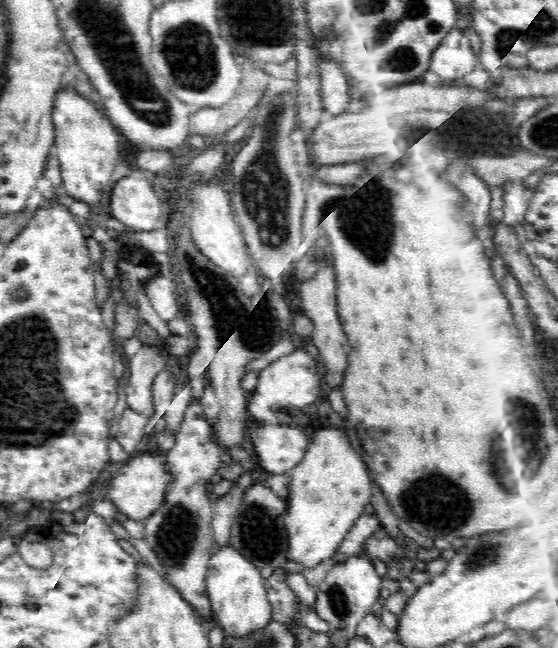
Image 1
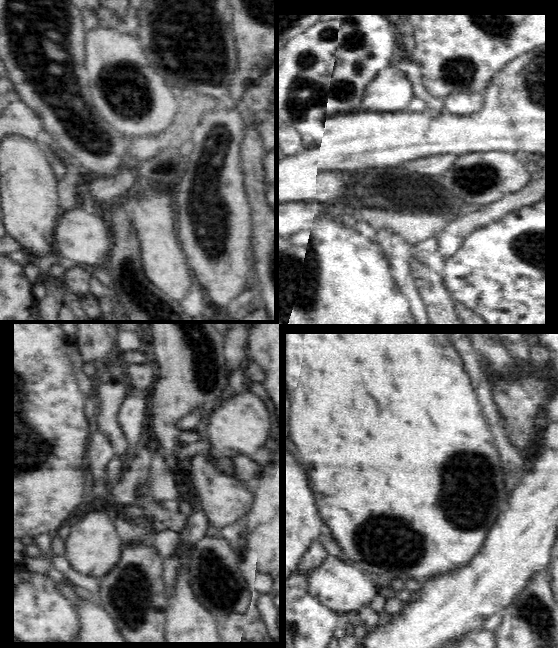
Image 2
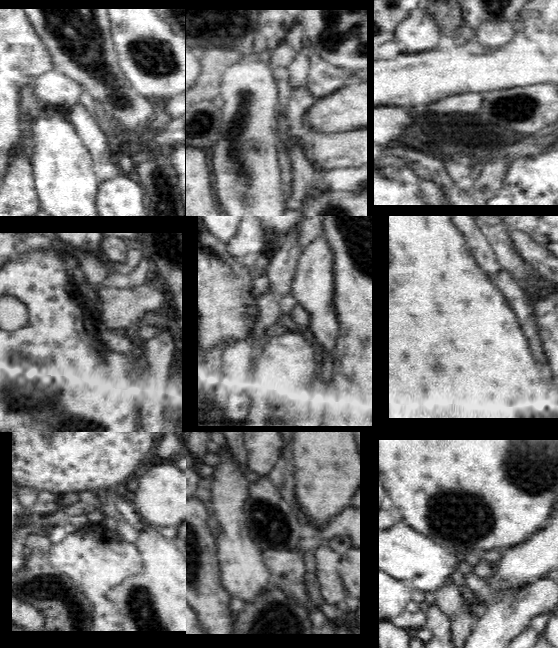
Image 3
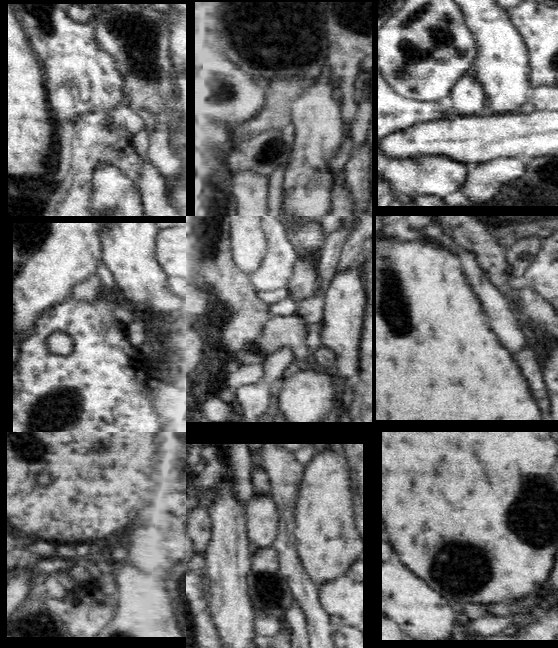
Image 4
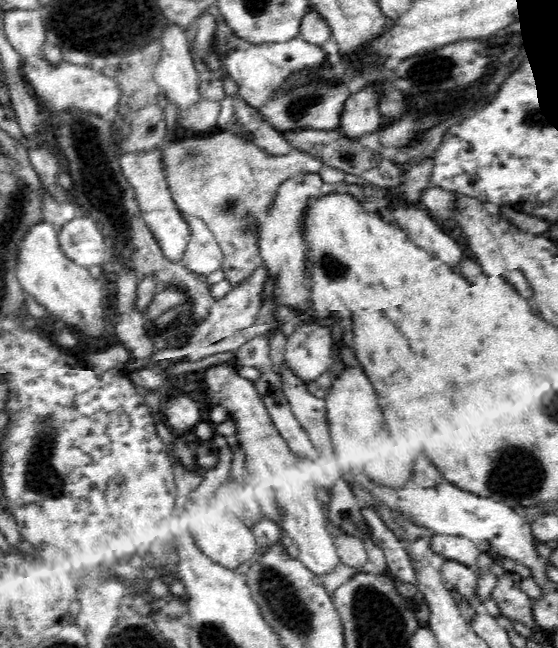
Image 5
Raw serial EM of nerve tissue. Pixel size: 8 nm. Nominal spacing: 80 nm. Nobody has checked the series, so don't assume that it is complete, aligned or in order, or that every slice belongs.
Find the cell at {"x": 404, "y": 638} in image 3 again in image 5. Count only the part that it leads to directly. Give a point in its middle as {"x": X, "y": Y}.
{"x": 460, "y": 577}

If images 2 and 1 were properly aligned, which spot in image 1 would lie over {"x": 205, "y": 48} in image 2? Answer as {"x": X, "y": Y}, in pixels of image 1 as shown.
{"x": 266, "y": 18}

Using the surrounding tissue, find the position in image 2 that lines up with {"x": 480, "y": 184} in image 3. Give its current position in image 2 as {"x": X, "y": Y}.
{"x": 433, "y": 249}

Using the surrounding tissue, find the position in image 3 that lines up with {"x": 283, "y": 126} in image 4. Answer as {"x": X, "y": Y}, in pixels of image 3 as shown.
{"x": 217, "y": 91}

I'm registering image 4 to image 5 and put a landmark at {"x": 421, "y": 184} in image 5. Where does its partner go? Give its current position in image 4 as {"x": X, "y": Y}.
{"x": 507, "y": 273}

